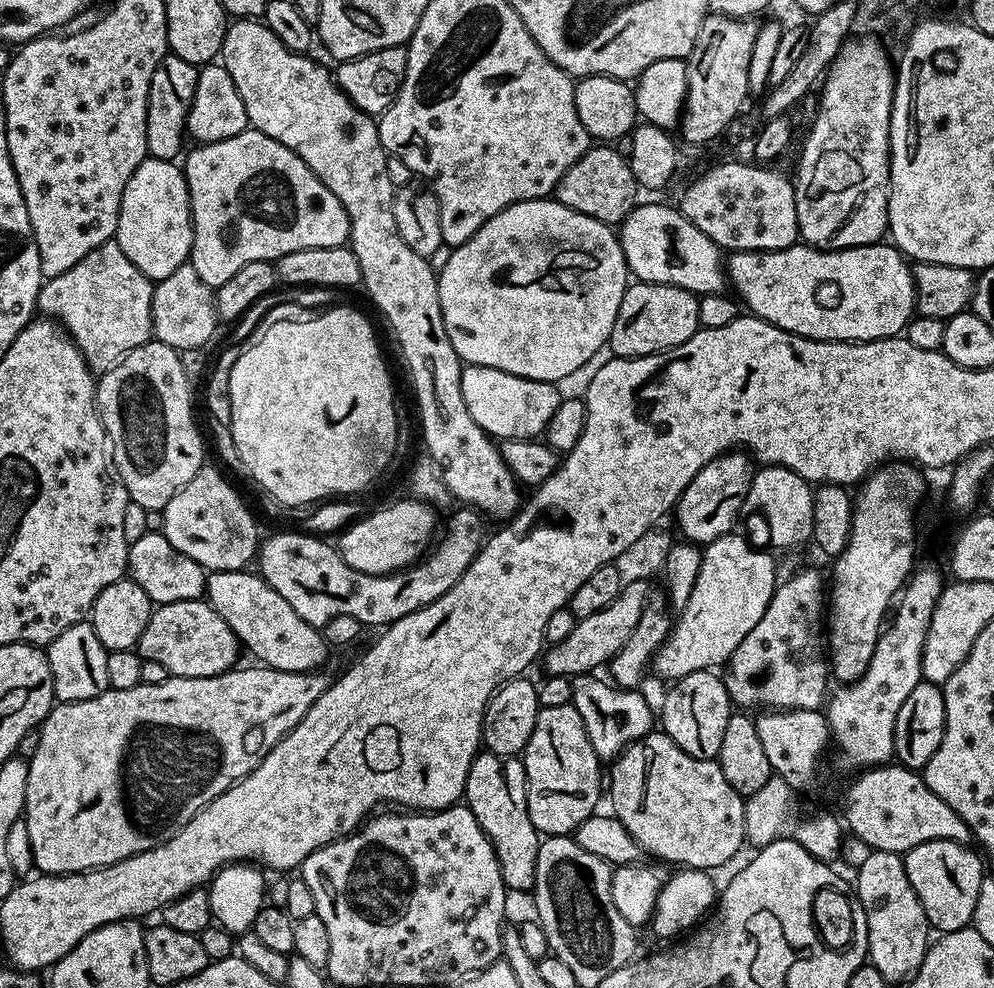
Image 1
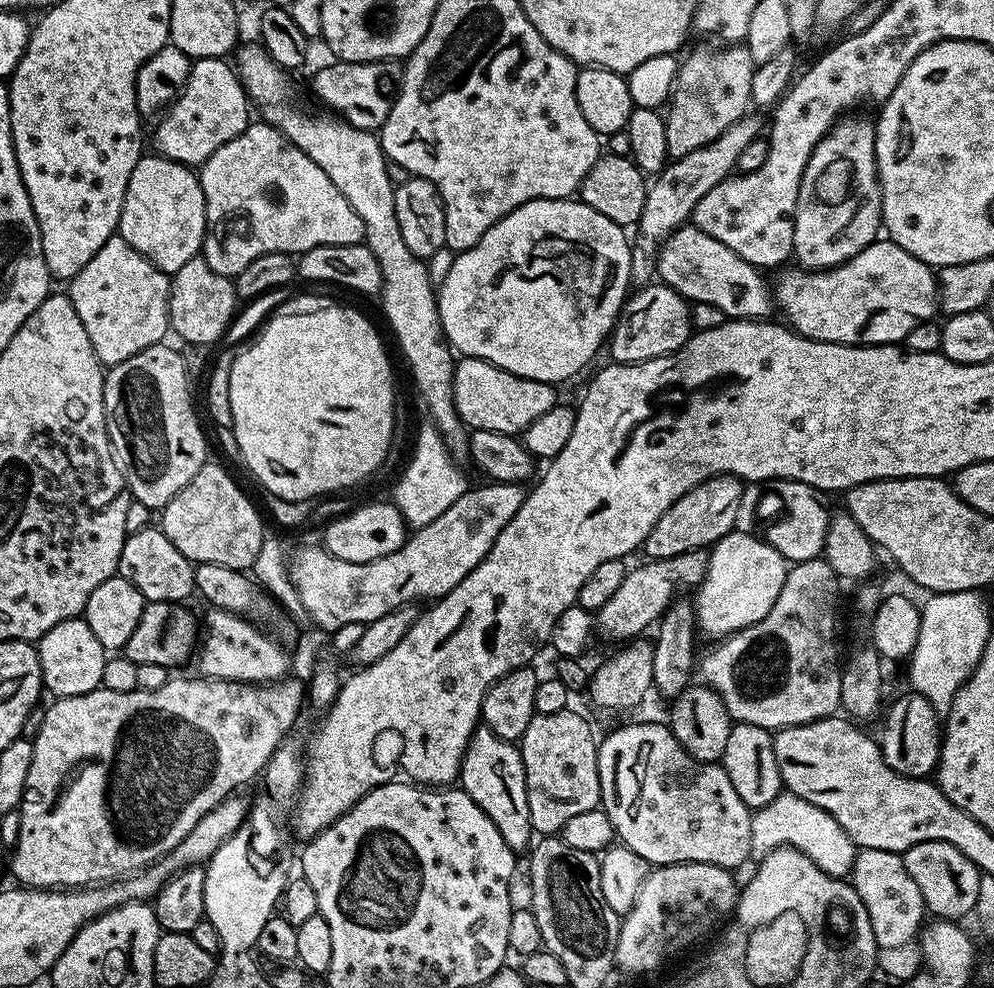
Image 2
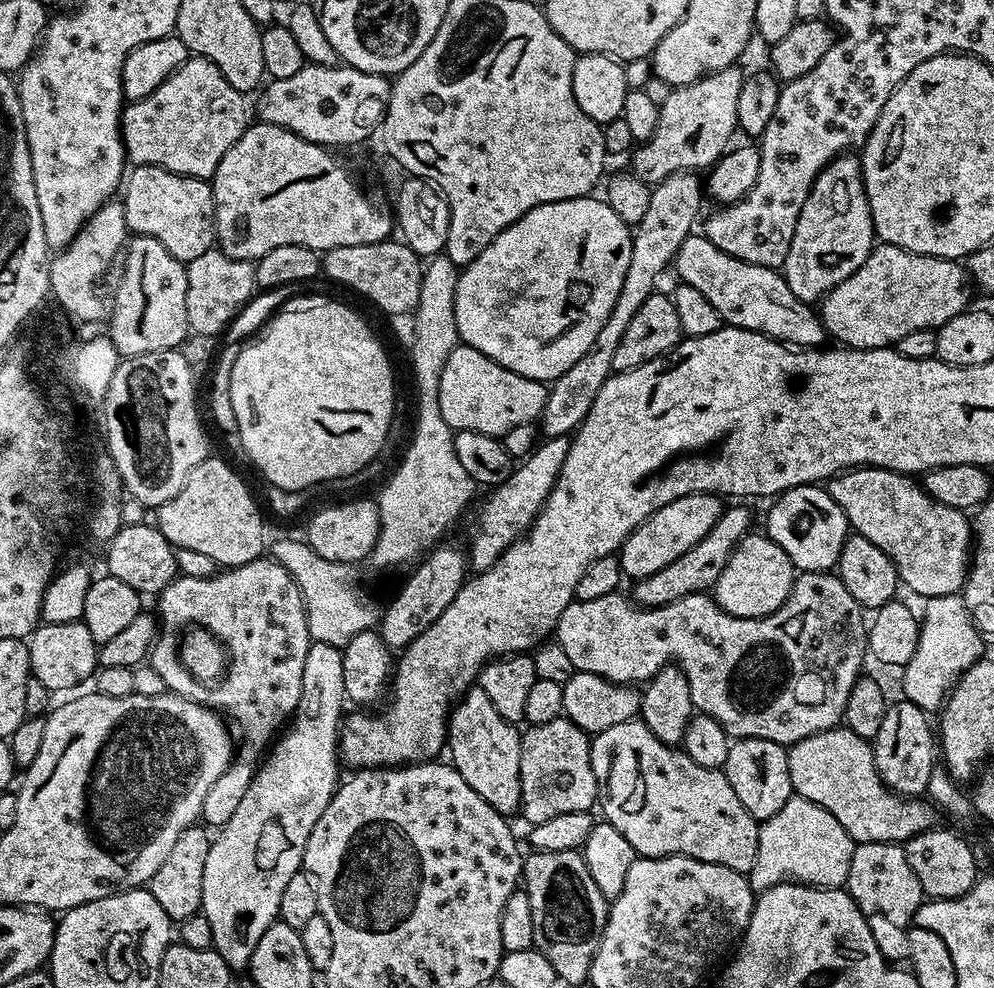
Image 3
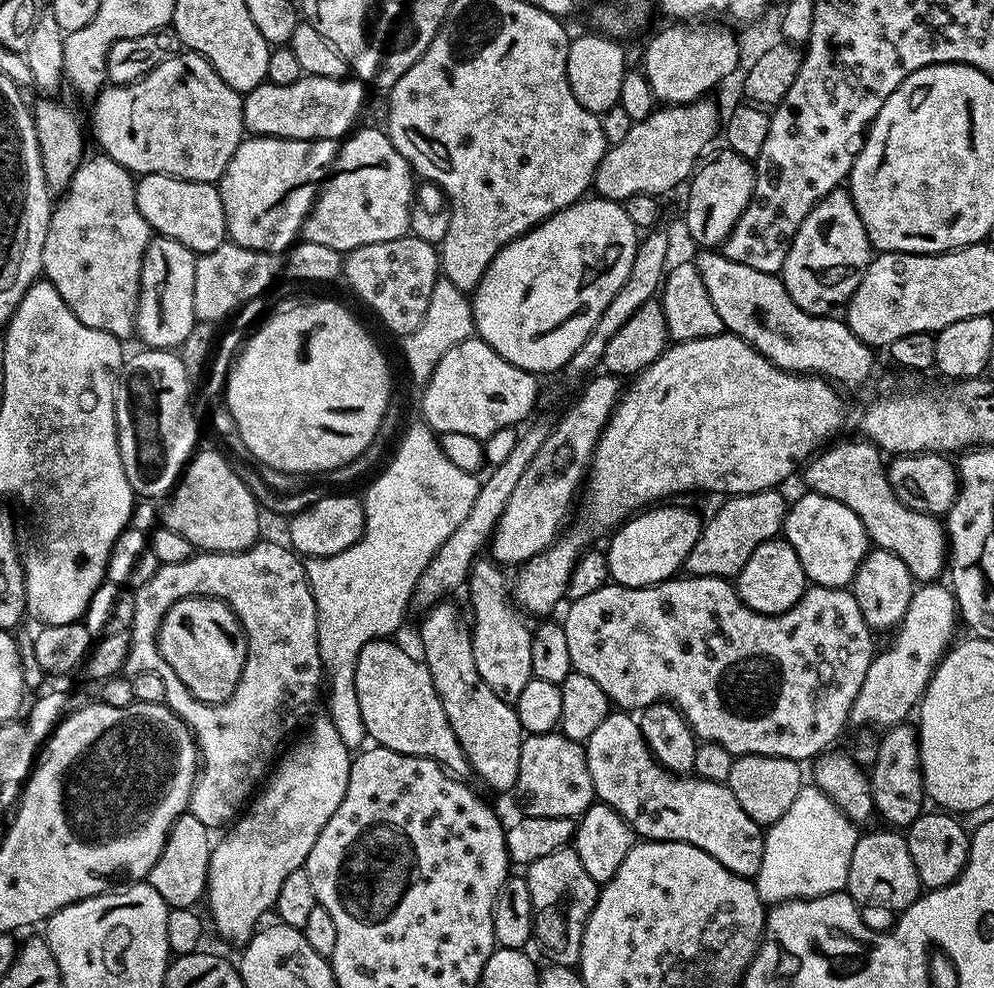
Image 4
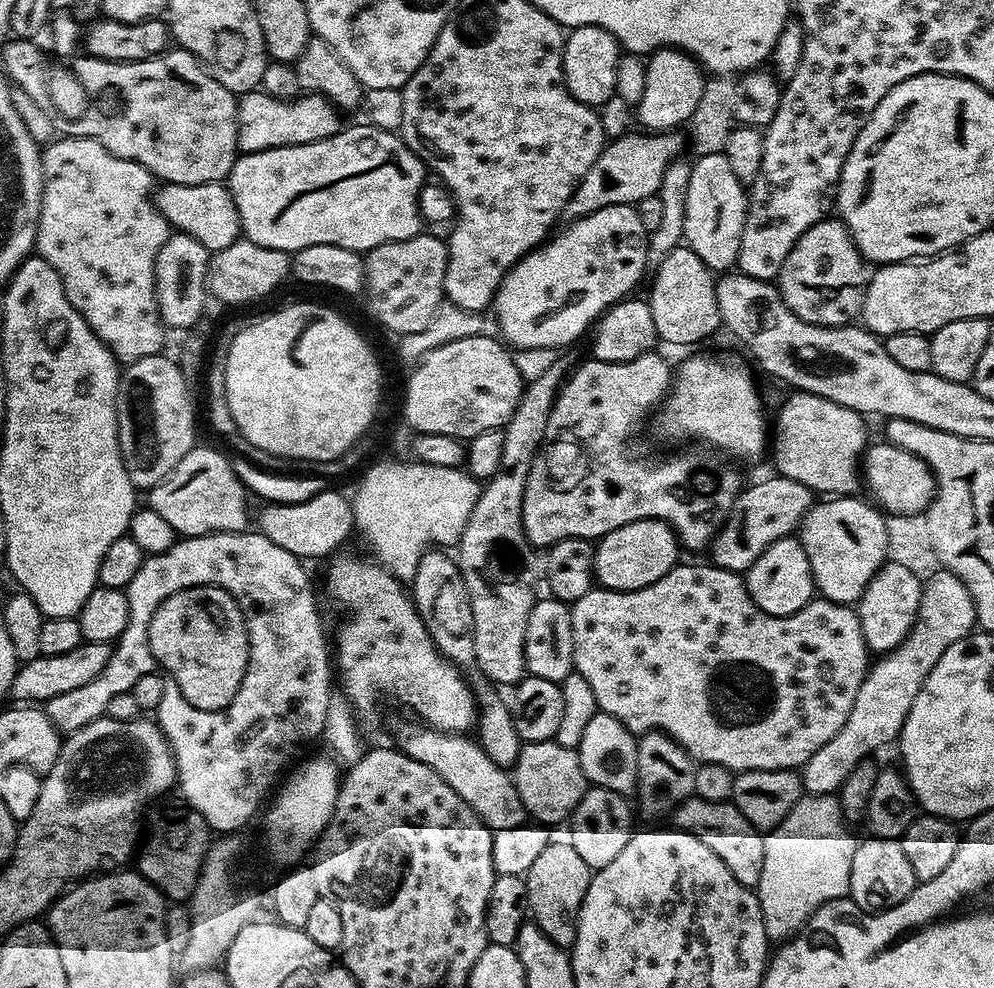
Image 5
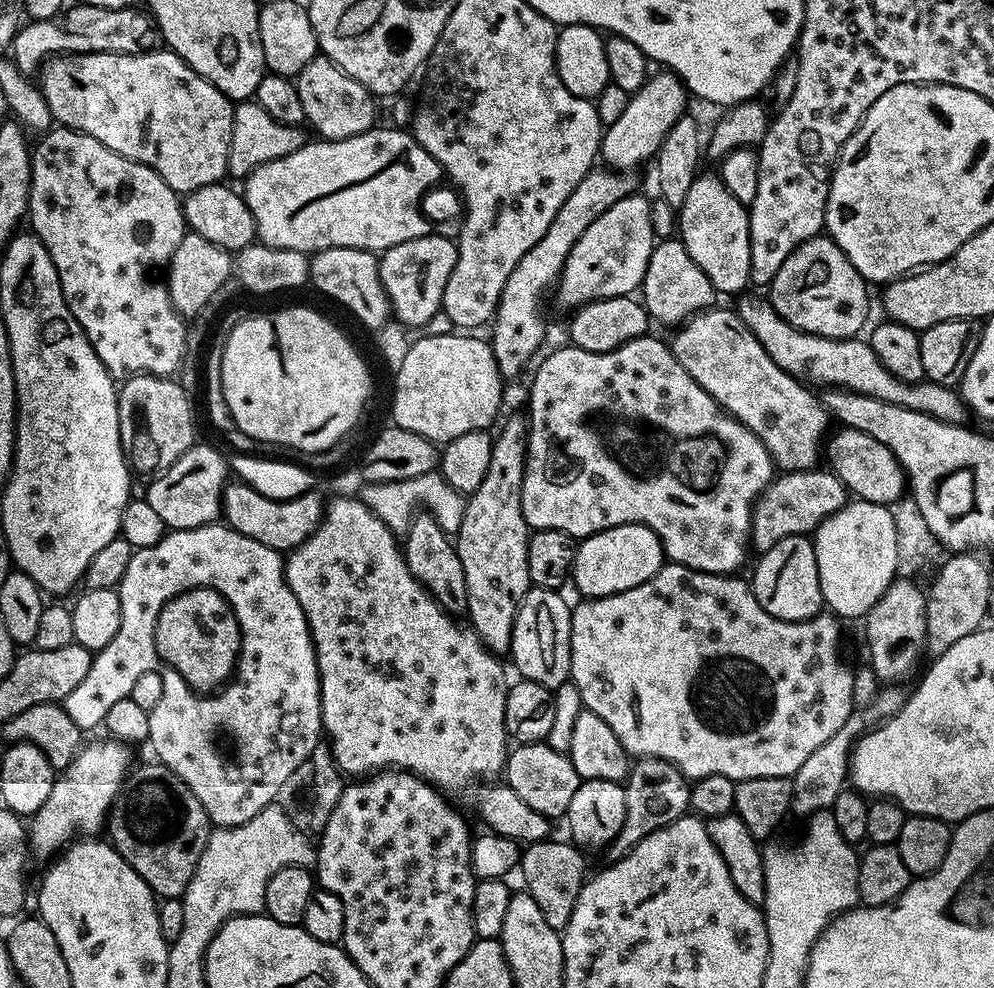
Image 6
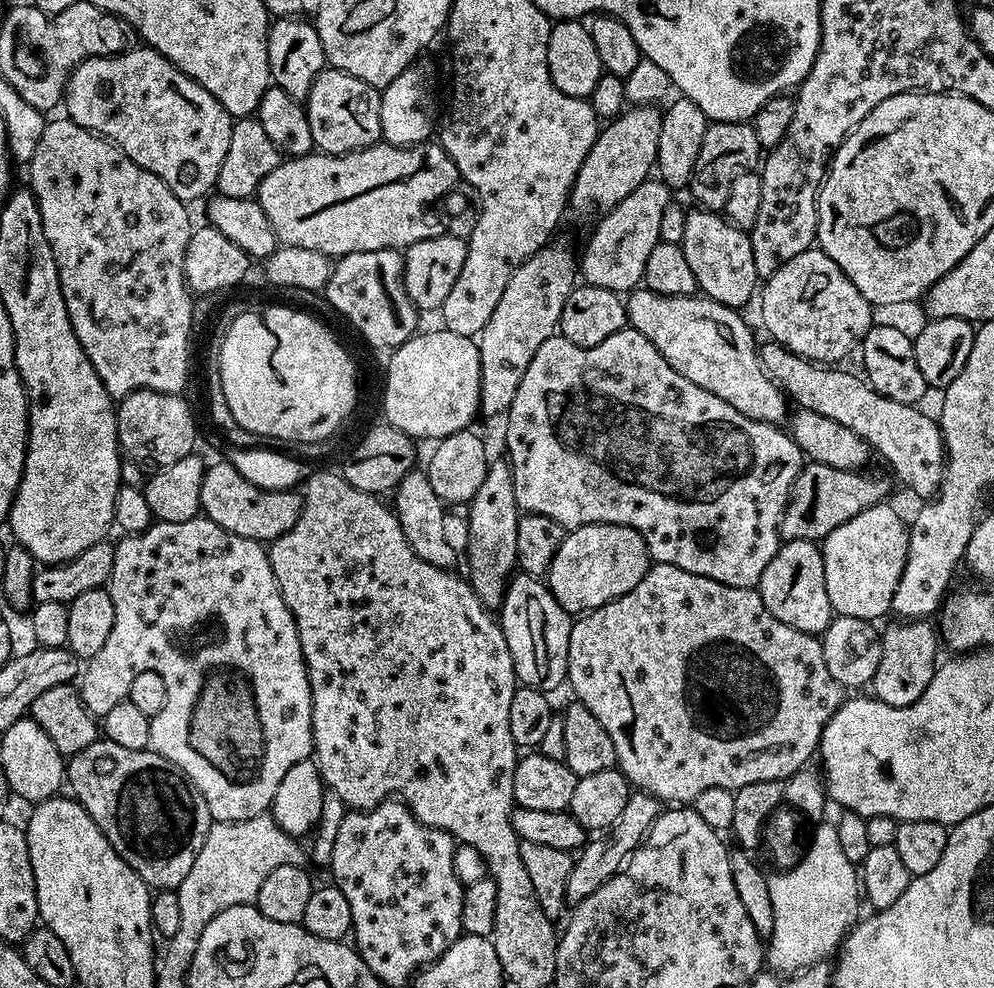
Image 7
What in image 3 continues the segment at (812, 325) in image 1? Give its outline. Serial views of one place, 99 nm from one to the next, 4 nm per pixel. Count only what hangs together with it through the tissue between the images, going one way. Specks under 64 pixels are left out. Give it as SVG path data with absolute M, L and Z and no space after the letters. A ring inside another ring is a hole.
M883 242L873 247L872 253L858 266L850 278L838 282L824 299L819 301L818 315L824 323L824 331L833 341L849 348L890 348L896 345L906 334L914 330L941 328L950 318L969 307L968 288L970 277L963 263L955 260L943 260L941 256L920 256L917 252L907 252L893 244Z

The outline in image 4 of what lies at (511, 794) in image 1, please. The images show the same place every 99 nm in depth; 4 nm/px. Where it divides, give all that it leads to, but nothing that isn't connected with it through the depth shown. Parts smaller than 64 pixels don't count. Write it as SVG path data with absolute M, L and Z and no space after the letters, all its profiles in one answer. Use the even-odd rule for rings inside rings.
M452 602L433 604L423 613L424 621L420 624L420 644L424 647L422 659L430 670L430 678L434 678L434 690L440 695L442 710L446 710L446 718L450 718L450 730L458 738L458 746L462 746L462 754L470 762L473 773L481 776L496 792L511 793L516 787L518 778L518 758L522 750L522 742L526 735L518 722L515 707L508 704L486 682L482 682L482 674L478 674L478 666L474 666L474 650L472 649L472 629L469 621L460 613L460 608Z

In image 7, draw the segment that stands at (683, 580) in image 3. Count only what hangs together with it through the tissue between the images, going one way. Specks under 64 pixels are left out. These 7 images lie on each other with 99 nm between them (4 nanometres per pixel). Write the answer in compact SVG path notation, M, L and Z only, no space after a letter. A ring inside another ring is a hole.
M805 463L794 482L792 495L789 496L788 505L780 519L781 541L822 542L834 530L838 530L842 522L850 522L854 514L862 514L862 510L887 501L889 477L868 471L834 470L834 466Z

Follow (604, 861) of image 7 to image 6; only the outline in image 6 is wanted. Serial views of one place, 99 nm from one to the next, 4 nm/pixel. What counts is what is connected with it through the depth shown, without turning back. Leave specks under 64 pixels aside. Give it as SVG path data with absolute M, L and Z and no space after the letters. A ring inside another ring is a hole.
M645 756L631 765L628 779L624 784L626 794L626 818L622 830L612 839L606 849L609 861L621 860L642 838L662 830L667 824L673 824L679 816L689 811L690 781L688 777L665 760Z

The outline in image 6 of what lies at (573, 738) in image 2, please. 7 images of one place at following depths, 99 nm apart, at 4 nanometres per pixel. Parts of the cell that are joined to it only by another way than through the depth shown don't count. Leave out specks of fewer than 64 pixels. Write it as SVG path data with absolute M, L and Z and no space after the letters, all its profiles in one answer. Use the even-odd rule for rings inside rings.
M546 742L517 743L508 753L502 776L510 790L514 790L514 794L518 794L518 798L522 798L530 810L538 810L538 814L549 818L563 817L567 813L570 801L582 782L570 757L554 750Z

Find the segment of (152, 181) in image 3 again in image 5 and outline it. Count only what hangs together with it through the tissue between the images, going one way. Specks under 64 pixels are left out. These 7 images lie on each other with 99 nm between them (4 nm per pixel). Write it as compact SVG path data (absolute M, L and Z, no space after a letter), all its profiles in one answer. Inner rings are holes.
M161 183L154 192L156 208L166 218L175 231L198 238L209 253L226 250L236 240L241 239L240 219L234 206L234 198L223 183L214 184L165 184Z

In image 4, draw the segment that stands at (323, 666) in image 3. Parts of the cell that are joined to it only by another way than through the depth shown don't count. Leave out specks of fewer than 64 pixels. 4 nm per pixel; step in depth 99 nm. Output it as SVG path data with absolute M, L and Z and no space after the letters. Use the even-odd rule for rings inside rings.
M327 714L318 716L311 721L312 729L288 753L285 751L279 757L274 771L263 785L264 793L262 788L259 795L247 805L243 815L231 825L232 833L212 849L206 905L208 904L212 910L212 920L216 923L221 938L237 946L247 944L256 935L258 925L261 923L259 920L267 912L271 913L275 909L278 890L282 890L282 882L286 882L286 878L290 878L294 870L304 867L314 842L318 842L318 834L322 834L322 826L330 822L330 814L338 810L346 794L353 757L342 742L342 738L338 738L334 722Z

